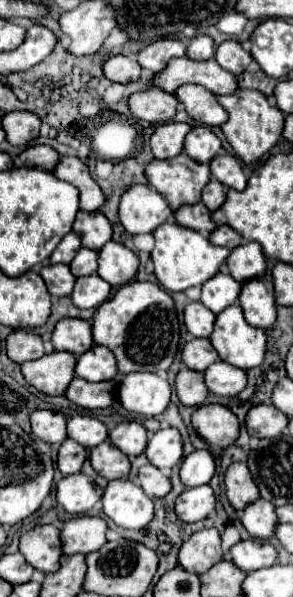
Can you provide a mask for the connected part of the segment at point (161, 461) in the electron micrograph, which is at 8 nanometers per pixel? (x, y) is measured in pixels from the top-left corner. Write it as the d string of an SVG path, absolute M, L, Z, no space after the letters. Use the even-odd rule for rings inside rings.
M173 427L159 429L157 433L151 435L147 449L145 449L149 461L163 471L169 471L175 467L181 457L183 457L183 443L181 443L181 433Z

